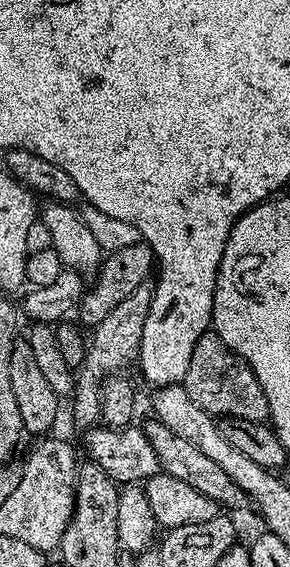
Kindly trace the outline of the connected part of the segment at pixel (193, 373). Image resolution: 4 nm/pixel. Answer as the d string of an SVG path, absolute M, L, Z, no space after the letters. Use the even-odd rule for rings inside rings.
M214 333L198 337L190 353L190 369L186 369L182 386L186 389L190 401L194 401L198 409L206 409L206 413L210 413L213 417L227 417L255 423L265 422L269 418L266 393L262 385L258 385L250 365L234 354Z

